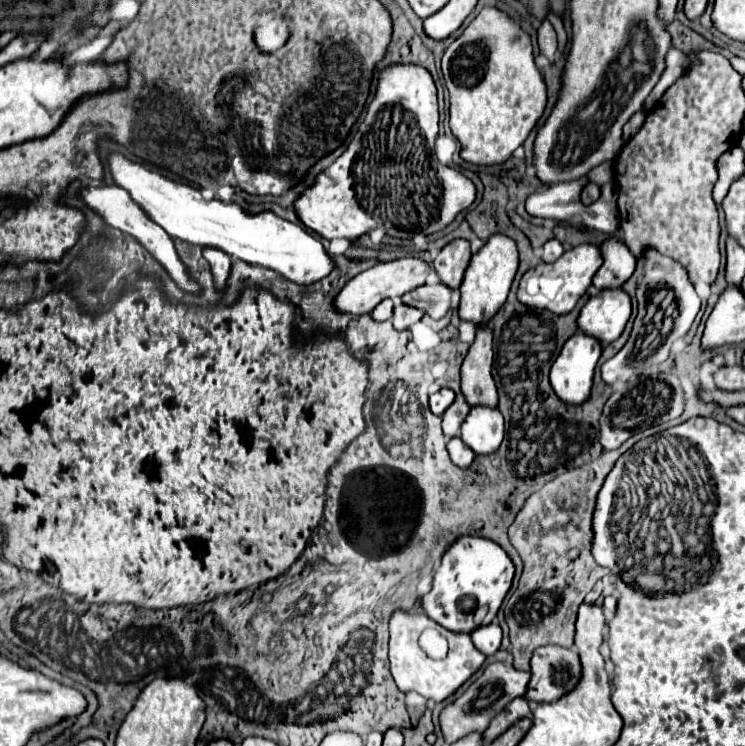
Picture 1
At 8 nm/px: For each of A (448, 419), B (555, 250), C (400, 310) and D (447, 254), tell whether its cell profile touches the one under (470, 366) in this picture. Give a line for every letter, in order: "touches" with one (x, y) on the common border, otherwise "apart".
A: touches (465, 400)
B: apart
C: apart
D: apart

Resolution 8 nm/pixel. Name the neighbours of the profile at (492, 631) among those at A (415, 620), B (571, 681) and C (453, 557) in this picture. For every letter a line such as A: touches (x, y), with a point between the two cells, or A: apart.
A: touches (476, 646)
B: apart
C: touches (482, 625)

